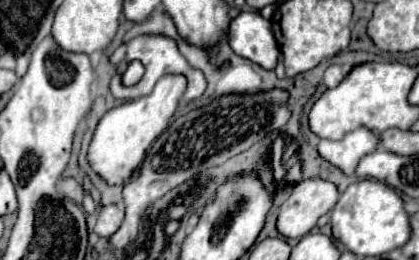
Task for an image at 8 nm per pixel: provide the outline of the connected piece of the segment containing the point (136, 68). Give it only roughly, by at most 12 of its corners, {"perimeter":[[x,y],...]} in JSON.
{"perimeter":[[131,62],[123,74],[123,84],[135,84],[143,76],[143,66]]}

